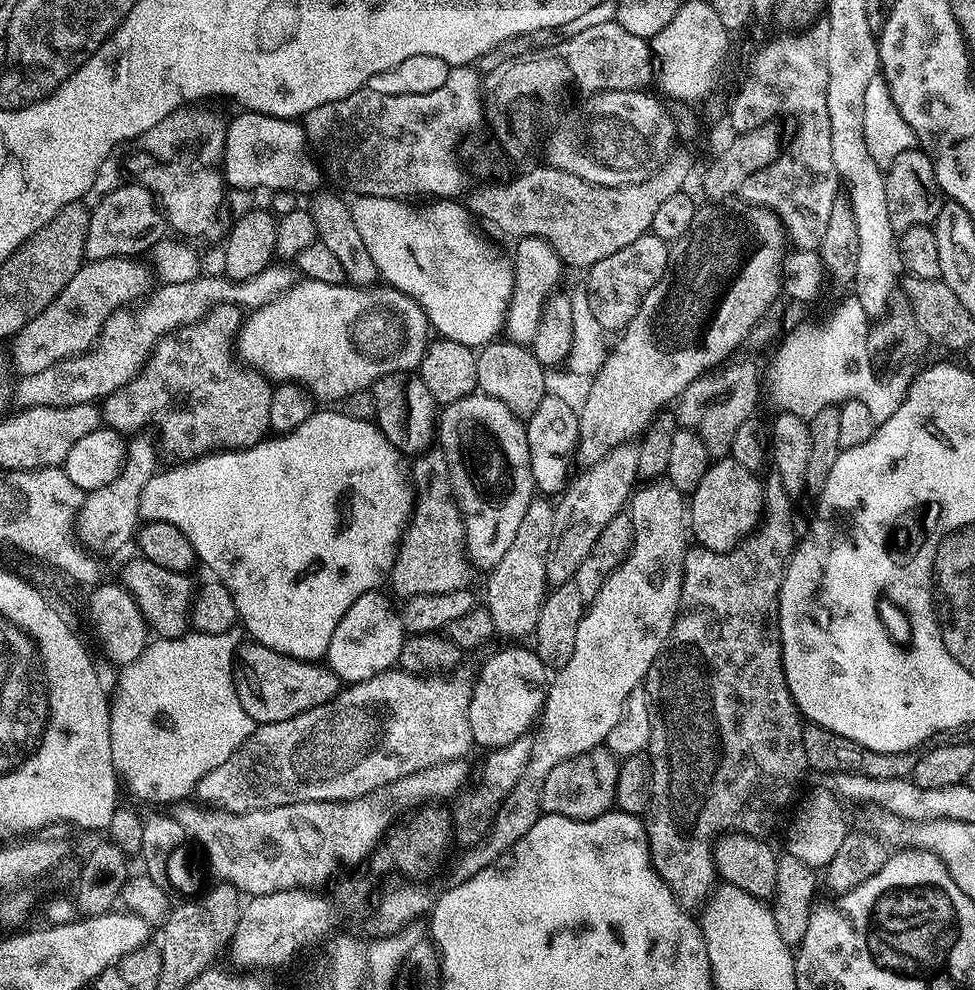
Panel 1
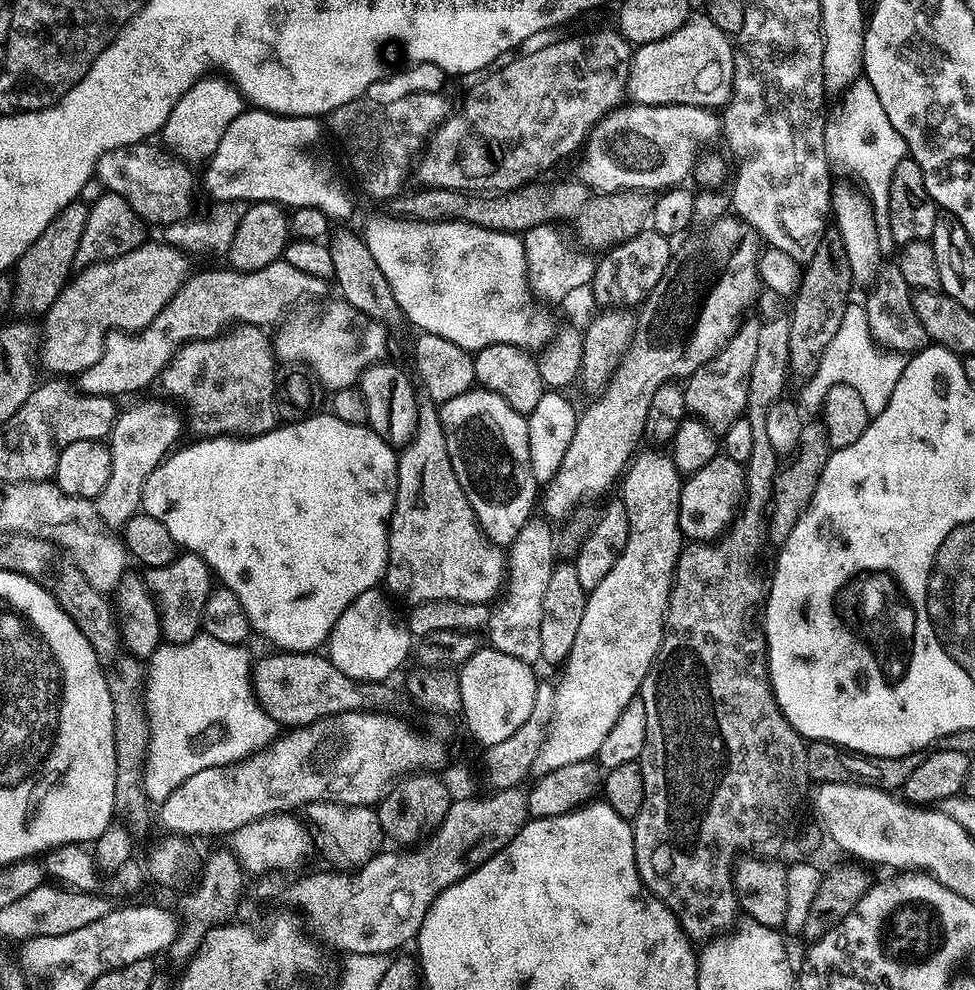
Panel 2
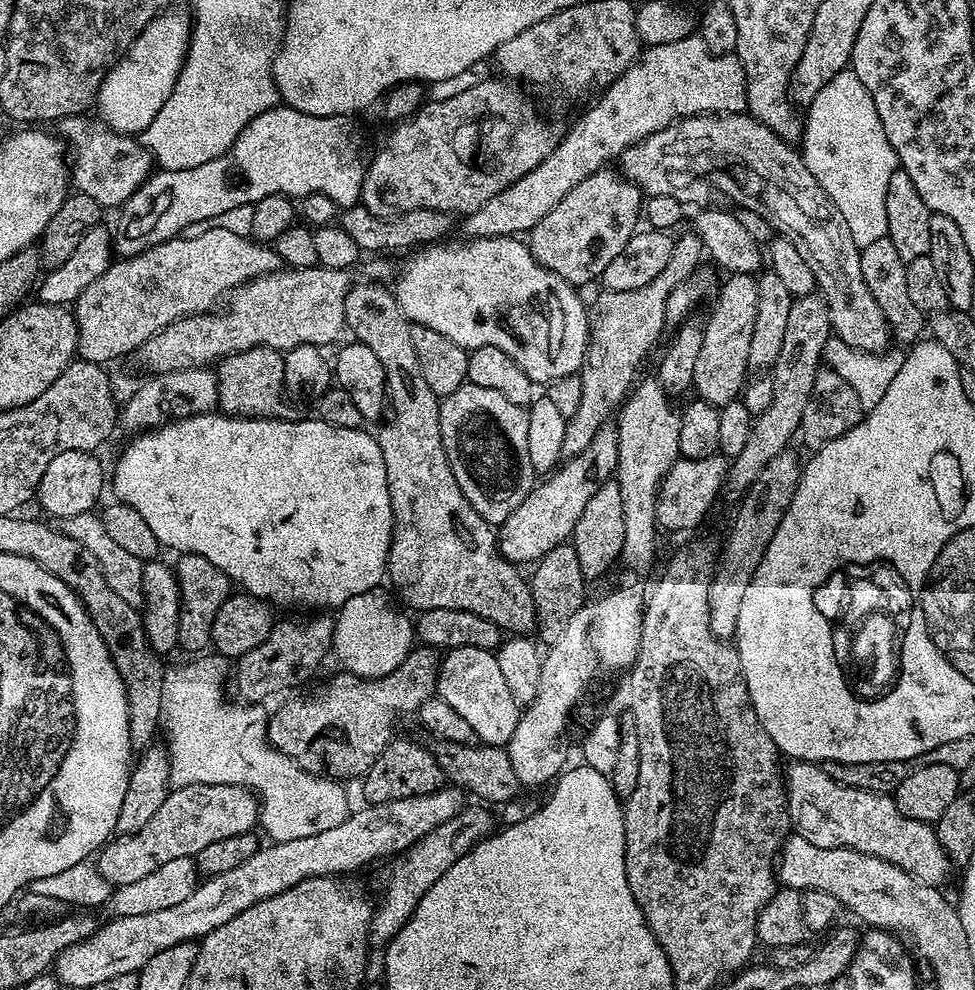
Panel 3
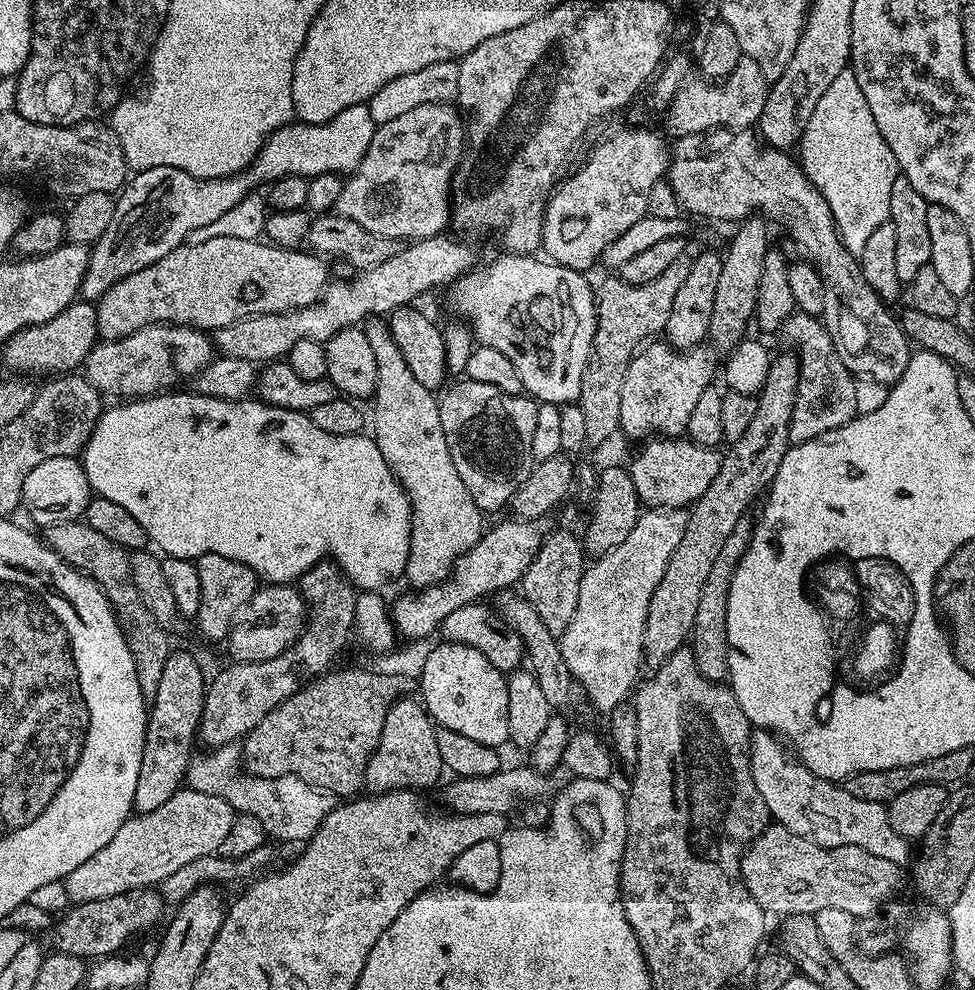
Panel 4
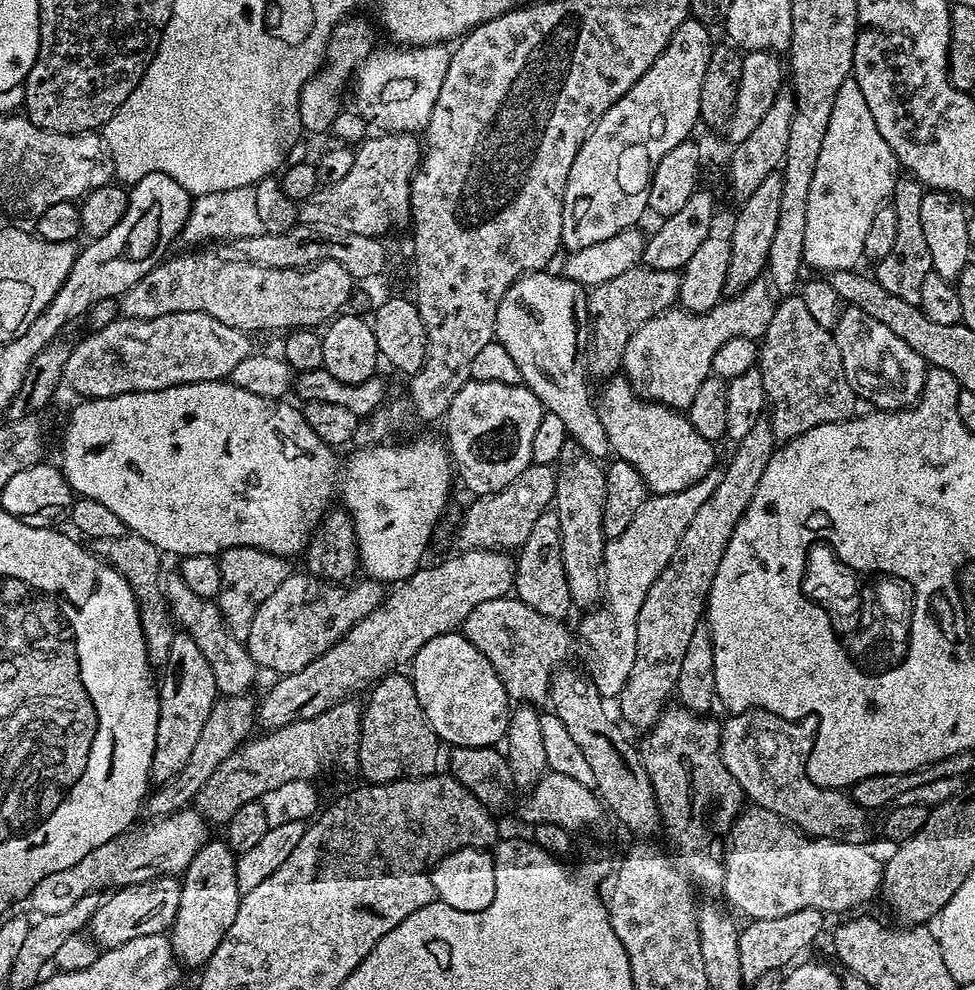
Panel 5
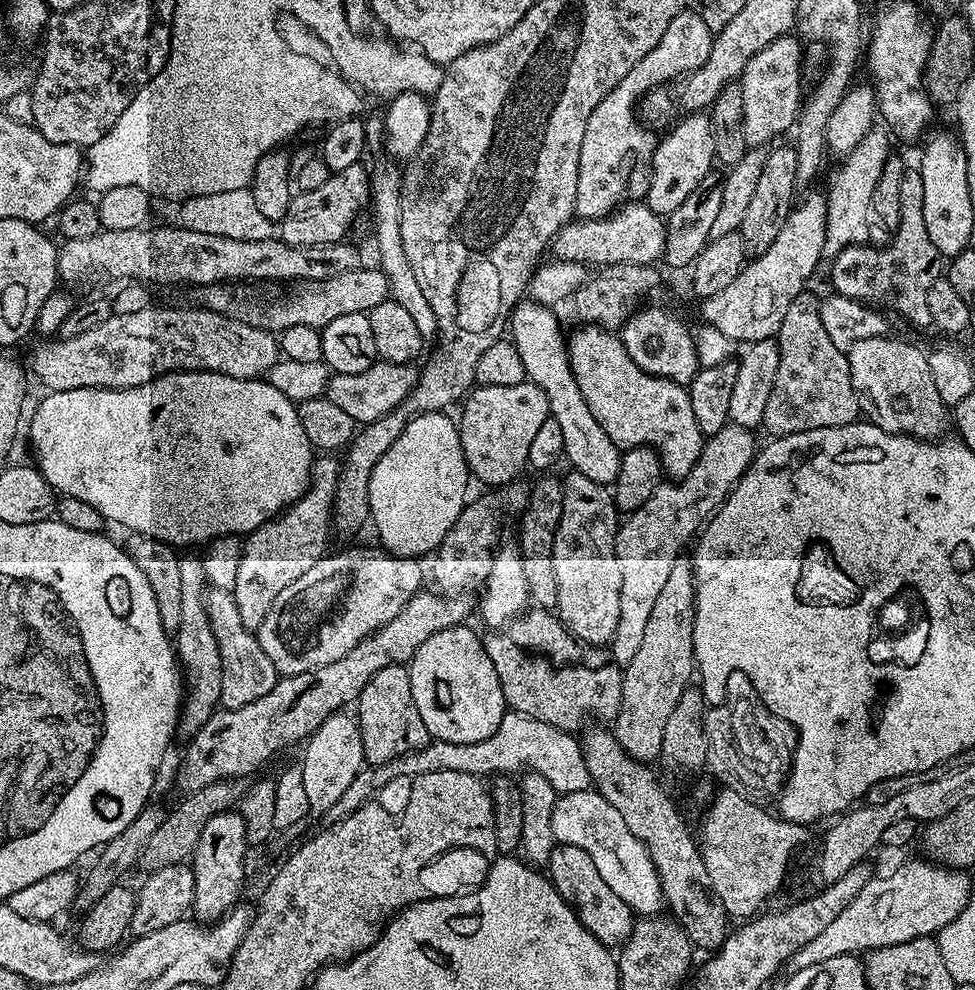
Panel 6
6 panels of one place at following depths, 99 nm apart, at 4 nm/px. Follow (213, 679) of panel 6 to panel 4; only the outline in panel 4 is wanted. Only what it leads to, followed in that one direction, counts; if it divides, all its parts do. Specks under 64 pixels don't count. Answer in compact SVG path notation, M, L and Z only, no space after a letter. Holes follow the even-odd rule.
M169 651L166 667L162 670L162 679L158 682L158 694L154 694L148 708L146 738L142 746L142 767L138 769L138 786L134 786L134 802L132 803L137 813L158 810L158 806L170 802L170 798L174 798L174 794L180 791L185 783L188 766L194 759L192 743L195 745L198 740L205 687L206 675L204 676L203 670L200 669L199 662L188 652Z

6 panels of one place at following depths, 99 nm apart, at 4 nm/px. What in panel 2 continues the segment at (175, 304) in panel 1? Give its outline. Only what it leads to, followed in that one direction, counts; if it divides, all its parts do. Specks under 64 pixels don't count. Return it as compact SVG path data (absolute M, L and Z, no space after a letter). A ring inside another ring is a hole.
M282 258L276 259L270 266L262 266L262 270L253 272L238 272L231 267L223 266L217 272L200 272L189 275L188 281L179 288L170 298L170 302L150 322L150 326L143 328L141 332L114 332L111 333L104 343L102 358L94 362L85 372L79 373L78 382L84 391L99 396L121 398L127 392L140 394L147 384L155 385L164 368L175 358L176 352L184 344L194 343L195 340L210 340L216 336L223 336L233 326L269 326L276 324L299 300L307 296L320 296L326 288L325 281L314 278L310 274L302 274L302 270L294 270Z

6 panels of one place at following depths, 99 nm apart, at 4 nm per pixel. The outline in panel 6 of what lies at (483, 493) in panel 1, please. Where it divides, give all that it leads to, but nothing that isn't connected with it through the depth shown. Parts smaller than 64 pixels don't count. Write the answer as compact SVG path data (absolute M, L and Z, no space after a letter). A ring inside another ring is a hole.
M525 382L518 386L473 387L462 401L458 427L468 471L484 484L503 486L513 483L520 471L525 471L530 442L542 422L550 418L548 399L538 385Z

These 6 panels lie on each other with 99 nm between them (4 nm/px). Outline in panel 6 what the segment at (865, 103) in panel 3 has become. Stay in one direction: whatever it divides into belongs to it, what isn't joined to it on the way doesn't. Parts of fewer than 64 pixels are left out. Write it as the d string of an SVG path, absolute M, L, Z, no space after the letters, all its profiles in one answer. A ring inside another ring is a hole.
M879 130L868 132L862 140L840 162L841 166L832 178L827 195L827 230L824 253L827 257L834 258L841 255L844 248L856 244L863 245L868 239L868 204L872 198L872 192L878 184L884 164L890 155L888 149L889 135Z

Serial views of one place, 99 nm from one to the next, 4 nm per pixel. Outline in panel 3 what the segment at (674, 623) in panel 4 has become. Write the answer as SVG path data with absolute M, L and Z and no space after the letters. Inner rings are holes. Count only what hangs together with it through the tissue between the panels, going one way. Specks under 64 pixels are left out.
M820 294L810 296L797 296L790 306L790 319L786 325L786 339L782 342L782 350L772 364L770 377L773 382L773 401L765 412L757 415L752 421L750 438L742 450L729 463L727 491L743 494L762 474L762 469L779 452L785 451L788 444L800 431L802 413L806 410L806 402L810 402L810 390L814 390L814 378L821 371L824 359L824 347L828 340L833 339L830 310L824 297Z

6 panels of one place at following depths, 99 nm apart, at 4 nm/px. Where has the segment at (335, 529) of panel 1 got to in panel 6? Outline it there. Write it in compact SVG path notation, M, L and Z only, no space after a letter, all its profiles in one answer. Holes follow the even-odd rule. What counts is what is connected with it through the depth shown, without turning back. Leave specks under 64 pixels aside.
M167 372L165 376L159 376L142 386L134 386L133 388L83 388L82 390L66 390L65 392L48 392L45 397L45 400L33 410L32 421L29 424L27 421L26 424L26 432L28 428L28 436L32 439L32 448L36 451L35 467L46 478L46 482L51 486L53 492L60 496L80 498L82 502L88 502L90 506L94 506L94 510L98 510L98 514L104 516L105 521L112 523L113 520L114 523L121 524L124 528L129 528L127 530L129 533L138 536L149 536L155 540L161 540L163 544L173 546L200 543L200 545L203 545L205 542L214 539L215 536L243 537L249 532L255 532L258 526L262 526L267 520L271 520L272 517L281 515L289 504L293 504L308 489L308 481L312 474L314 449L306 438L306 432L302 430L302 422L298 422L297 405L290 398L286 398L286 394L282 394L282 390L274 390L274 386L270 386L263 379L239 380L238 378L230 378L226 374L218 374L217 372ZM447 411L427 412L415 416L404 427L402 434L378 458L378 466L370 474L368 493L370 494L370 520L376 523L376 532L380 535L383 551L394 556L411 556L424 558L427 552L435 553L439 544L445 538L447 531L455 525L455 520L464 509L468 492L470 473L468 464L464 461L464 451L460 441L460 429L457 421L448 417Z

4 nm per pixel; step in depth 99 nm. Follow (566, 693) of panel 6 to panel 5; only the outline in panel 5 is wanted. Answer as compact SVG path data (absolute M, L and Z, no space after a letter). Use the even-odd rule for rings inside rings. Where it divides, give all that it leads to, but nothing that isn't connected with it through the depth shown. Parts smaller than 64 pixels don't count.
M509 594L481 602L467 614L462 635L494 666L513 701L528 706L540 706L548 700L552 674L565 663L574 636L568 633L567 623L546 618L538 610L530 610L526 602Z

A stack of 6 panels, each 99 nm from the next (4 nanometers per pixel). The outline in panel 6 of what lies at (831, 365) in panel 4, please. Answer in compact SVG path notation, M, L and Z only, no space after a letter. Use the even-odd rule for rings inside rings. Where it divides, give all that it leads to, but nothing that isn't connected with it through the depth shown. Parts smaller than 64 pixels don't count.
M805 290L790 302L786 318L774 339L780 348L778 374L774 374L774 390L766 402L762 425L769 437L789 436L802 430L837 428L857 423L861 415L854 386L850 382L850 366L845 352L834 346L822 327L821 297Z

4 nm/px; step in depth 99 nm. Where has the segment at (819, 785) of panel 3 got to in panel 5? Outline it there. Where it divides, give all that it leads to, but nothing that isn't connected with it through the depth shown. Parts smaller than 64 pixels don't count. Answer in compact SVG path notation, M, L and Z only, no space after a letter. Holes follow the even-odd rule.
M749 708L746 712L737 712L727 717L720 729L720 753L726 762L730 774L734 774L734 782L742 786L745 797L755 807L765 808L778 814L789 824L816 836L819 840L841 840L847 844L864 844L868 836L869 813L859 808L851 795L838 788L823 788L818 786L808 776L808 755L812 752L814 732L807 723L799 720L787 720L773 712L761 708Z

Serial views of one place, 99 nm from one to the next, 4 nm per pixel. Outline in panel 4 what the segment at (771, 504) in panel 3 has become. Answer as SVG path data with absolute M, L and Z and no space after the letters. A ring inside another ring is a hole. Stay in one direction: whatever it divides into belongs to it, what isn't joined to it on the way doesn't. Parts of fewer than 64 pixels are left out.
M745 518L734 526L730 538L722 545L722 551L718 554L718 562L714 562L714 567L710 570L710 575L706 578L706 586L702 586L702 595L698 598L698 610L694 613L694 626L690 637L690 647L692 657L698 666L698 670L707 680L720 682L728 675L728 643L726 642L726 598L730 590L732 575L744 557L744 551L748 548L748 543L752 537L754 527L753 521Z

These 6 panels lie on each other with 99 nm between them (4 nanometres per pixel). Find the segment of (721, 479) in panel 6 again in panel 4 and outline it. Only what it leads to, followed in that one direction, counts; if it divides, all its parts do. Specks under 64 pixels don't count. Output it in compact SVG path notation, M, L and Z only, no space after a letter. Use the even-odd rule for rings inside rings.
M650 508L641 511L638 522L634 522L634 530L630 530L627 538L605 556L595 557L584 569L582 586L578 586L578 607L574 610L574 618L570 618L570 626L566 626L564 633L558 637L558 643L562 658L572 677L579 682L586 700L602 714L609 714L619 703L627 701L637 687L636 675L640 672L640 663L643 665L646 660L644 631L650 598L654 590L658 590L658 582L662 582L662 574L666 574L670 554L674 554L686 530L688 514L688 508Z

